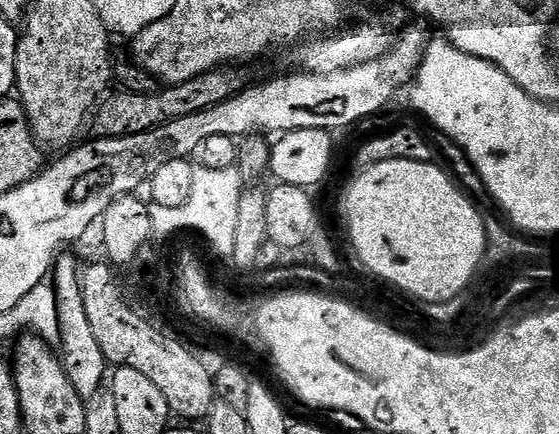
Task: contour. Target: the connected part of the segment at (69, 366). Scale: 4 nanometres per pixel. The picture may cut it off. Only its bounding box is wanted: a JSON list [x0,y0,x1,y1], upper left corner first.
[51,252,107,402]

